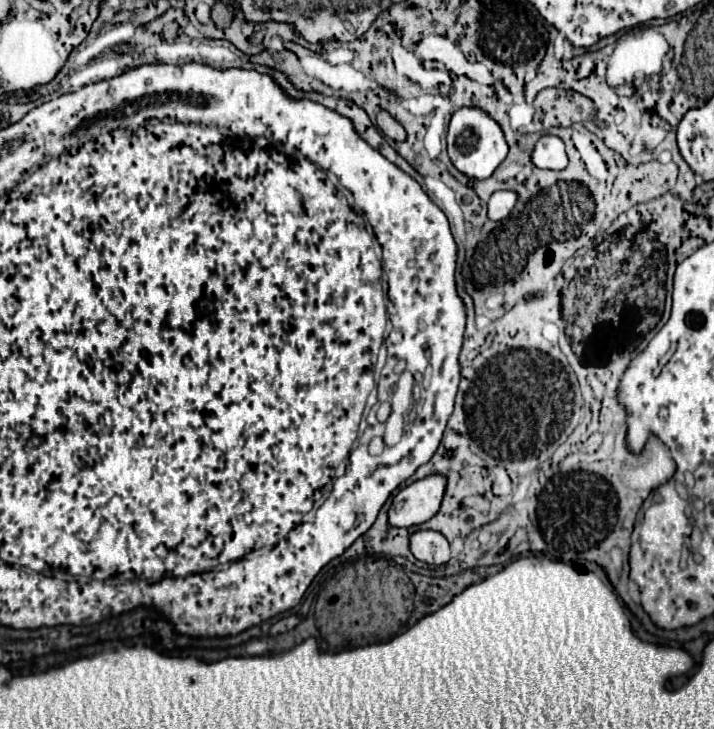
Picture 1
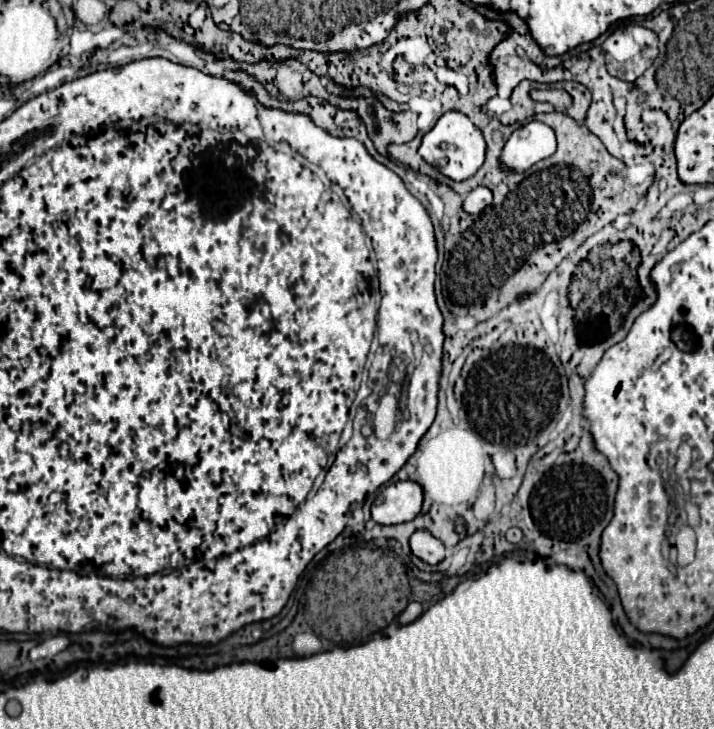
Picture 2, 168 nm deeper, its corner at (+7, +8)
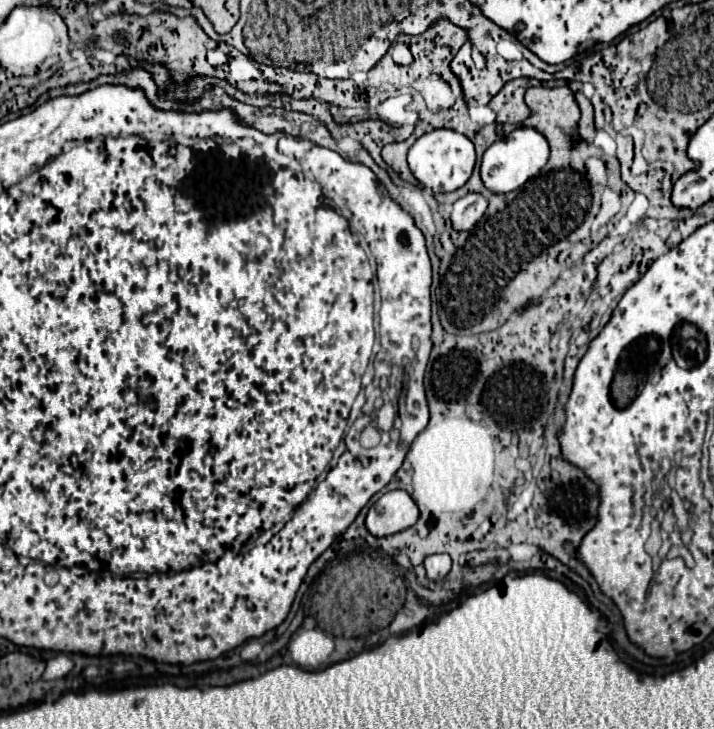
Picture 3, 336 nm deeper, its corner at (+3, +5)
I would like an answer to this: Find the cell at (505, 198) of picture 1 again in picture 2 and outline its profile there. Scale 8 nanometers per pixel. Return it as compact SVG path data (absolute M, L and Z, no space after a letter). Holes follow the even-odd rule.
M476 187L472 189L462 203L462 209L470 215L478 215L484 207L488 207L492 203L492 191L488 191L486 187Z

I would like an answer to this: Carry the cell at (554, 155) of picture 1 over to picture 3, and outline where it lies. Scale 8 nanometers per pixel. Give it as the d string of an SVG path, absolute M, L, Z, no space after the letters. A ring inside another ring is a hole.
M520 126L516 130L512 130L508 136L504 136L500 142L494 142L482 158L482 166L480 166L480 174L484 180L484 186L492 192L512 192L520 186L524 186L532 176L536 176L542 166L548 162L550 156L550 146L548 140L534 128L526 128Z

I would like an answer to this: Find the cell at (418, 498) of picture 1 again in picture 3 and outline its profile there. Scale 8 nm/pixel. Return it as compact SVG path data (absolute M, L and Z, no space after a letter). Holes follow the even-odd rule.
M392 490L392 492L386 492L368 510L366 528L374 536L382 538L414 526L418 516L420 516L418 506L410 494L406 490ZM376 506L378 506L378 512L376 512Z

